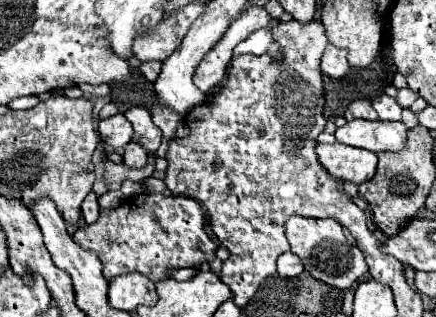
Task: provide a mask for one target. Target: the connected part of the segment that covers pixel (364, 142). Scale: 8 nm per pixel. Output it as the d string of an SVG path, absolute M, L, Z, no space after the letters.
M358 118L340 126L334 136L342 144L366 148L370 152L398 152L406 144L408 126L404 122L370 122Z

